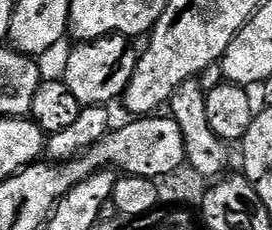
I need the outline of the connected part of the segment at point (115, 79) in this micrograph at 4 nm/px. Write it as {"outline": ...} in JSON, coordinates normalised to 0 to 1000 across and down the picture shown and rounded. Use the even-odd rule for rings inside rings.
{"outline":[[[404,143],[393,161],[360,161],[349,178],[298,178],[246,248],[232,283],[224,343],[268,417],[290,435],[294,461],[404,461],[404,439],[434,443],[452,400],[474,378],[474,343],[489,343],[496,283],[511,270],[511,230],[493,213],[485,165],[449,143]]]}

